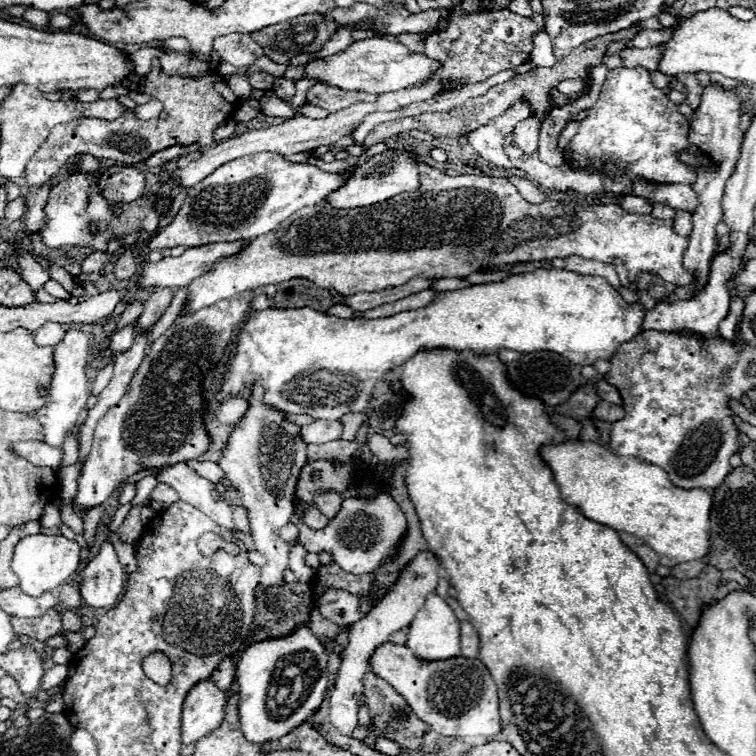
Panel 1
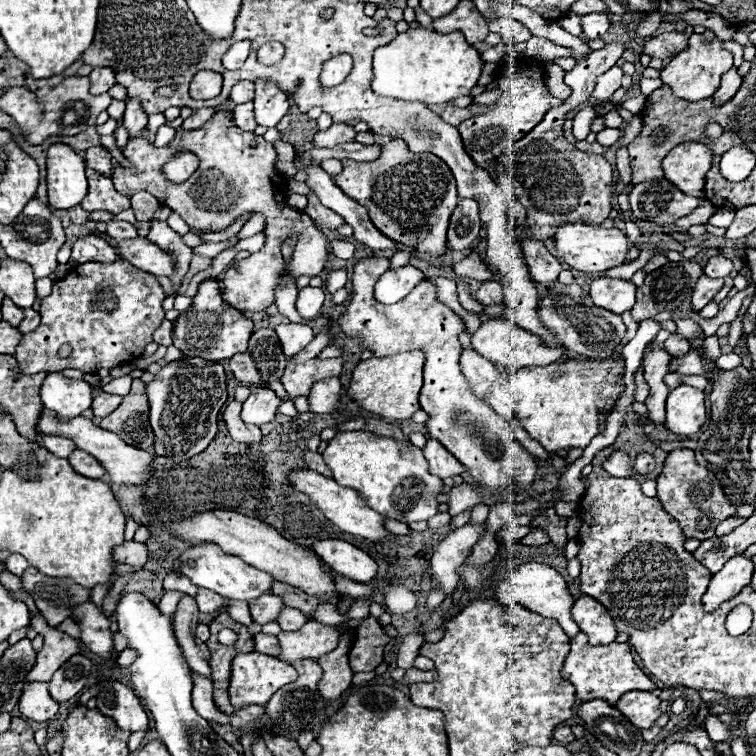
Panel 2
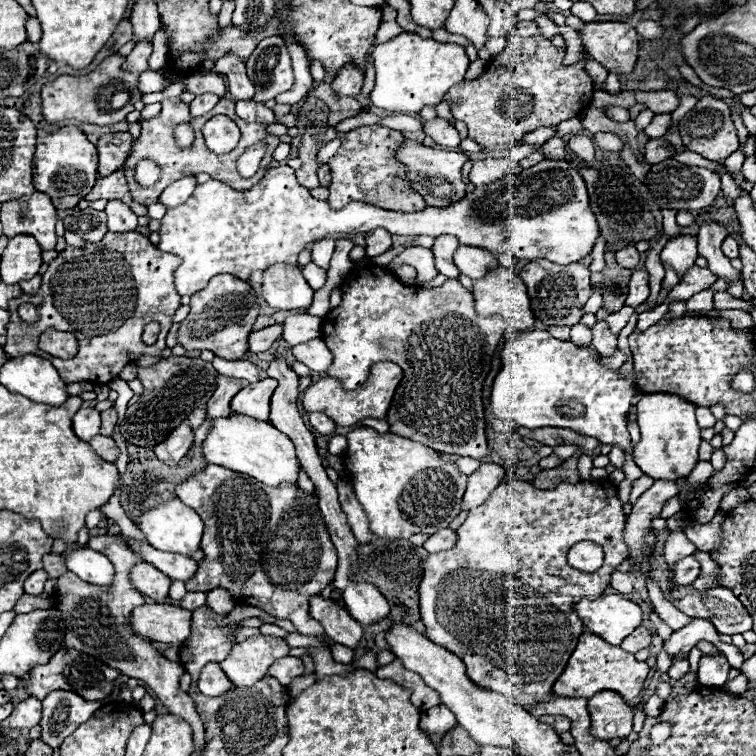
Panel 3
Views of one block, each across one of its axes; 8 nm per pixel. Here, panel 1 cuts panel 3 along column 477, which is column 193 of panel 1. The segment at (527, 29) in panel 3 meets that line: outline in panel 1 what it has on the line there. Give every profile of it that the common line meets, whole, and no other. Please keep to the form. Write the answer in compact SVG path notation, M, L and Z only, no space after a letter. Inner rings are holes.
M158 58L154 60L152 60L150 74L146 74L144 90L146 94L154 96L156 100L164 104L164 110L168 112L166 120L152 118L148 122L140 122L134 116L134 112L128 110L114 122L106 122L98 118L84 118L84 120L72 120L68 124L58 124L56 128L52 128L48 140L38 148L36 156L32 156L32 160L28 162L26 172L24 172L26 182L30 186L40 186L48 182L50 178L58 174L58 170L66 164L66 160L76 154L92 154L96 158L110 158L122 164L134 164L174 144L188 146L192 142L198 142L202 148L210 146L214 142L212 138L214 128L220 122L224 122L228 116L232 116L232 112L240 104L238 98L232 94L224 78L218 74L208 74L202 78L168 76L162 72L160 60Z

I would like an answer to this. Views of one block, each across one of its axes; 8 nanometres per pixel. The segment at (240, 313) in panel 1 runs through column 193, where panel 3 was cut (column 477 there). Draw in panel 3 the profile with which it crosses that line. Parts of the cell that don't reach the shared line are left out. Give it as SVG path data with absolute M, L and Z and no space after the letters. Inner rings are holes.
M383 267L362 268L358 274L348 274L342 286L342 302L338 308L328 312L322 326L322 340L330 348L334 362L326 370L328 376L338 378L344 388L358 388L368 378L368 366L390 360L396 362L406 374L394 394L394 404L388 410L390 432L410 438L414 442L426 444L444 454L468 456L482 460L490 454L486 440L486 422L482 406L482 386L492 366L492 356L504 338L506 322L500 316L482 318L476 314L474 298L458 280L446 280L444 286L422 288L408 286L394 278L391 272ZM386 340L382 348L378 342Z

